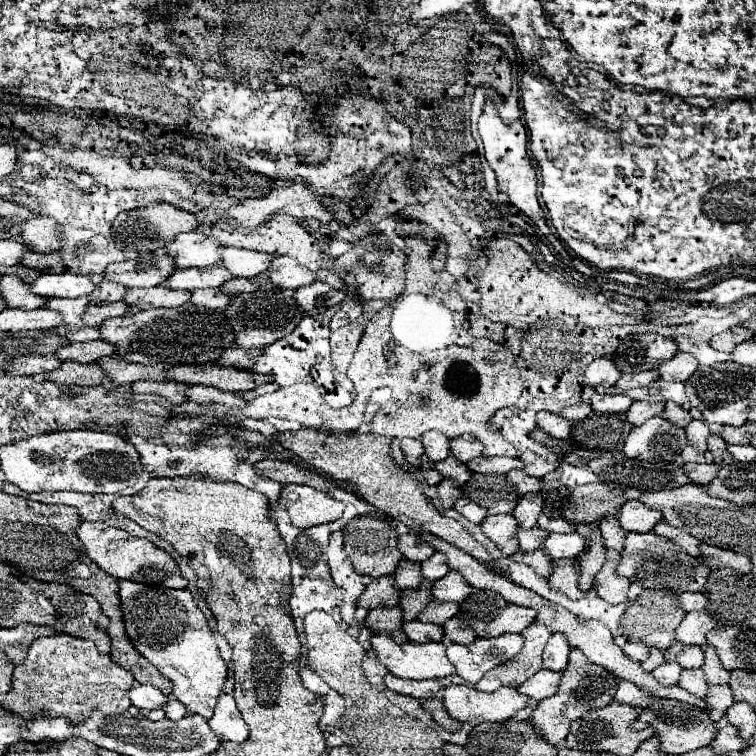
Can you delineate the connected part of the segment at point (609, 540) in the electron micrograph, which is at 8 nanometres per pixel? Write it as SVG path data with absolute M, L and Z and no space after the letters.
M604 517L600 523L600 531L606 539L606 547L610 551L622 551L622 545L624 545L624 539L626 539L626 531L618 525L618 519L616 517Z

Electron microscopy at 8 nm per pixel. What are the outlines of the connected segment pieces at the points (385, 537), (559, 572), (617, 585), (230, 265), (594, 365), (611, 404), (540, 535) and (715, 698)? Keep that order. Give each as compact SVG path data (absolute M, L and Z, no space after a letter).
M382 515L354 517L344 527L344 549L346 555L352 559L356 573L370 575L370 577L392 575L402 559L402 553L398 553L398 529L394 521L386 521L386 517Z
M558 559L554 561L554 573L550 575L550 587L562 589L570 599L582 599L586 593L578 589L578 561L576 559Z
M620 555L608 557L606 563L602 565L602 569L598 571L598 575L594 577L594 589L596 589L596 593L602 599L606 599L608 603L612 603L612 605L626 601L626 593L628 593L628 587L630 587L630 579L626 579L626 577L616 573L618 557Z
M222 247L222 265L234 277L256 277L260 273L266 273L270 261L274 261L274 255L270 253L258 253L238 247Z
M598 357L594 359L586 371L584 371L584 381L590 387L602 385L602 387L614 387L614 383L620 379L620 369L614 365L610 357Z
M596 393L592 397L592 409L596 413L622 413L628 411L632 405L632 397L624 395L624 393Z
M532 527L532 529L520 529L518 531L518 541L520 541L520 549L522 551L536 551L542 547L542 541L546 541L548 531L540 529L540 527Z
M710 685L708 695L706 695L706 703L710 705L710 717L714 721L718 721L718 717L726 715L726 709L730 705L734 705L734 697L732 697L732 689L728 685Z

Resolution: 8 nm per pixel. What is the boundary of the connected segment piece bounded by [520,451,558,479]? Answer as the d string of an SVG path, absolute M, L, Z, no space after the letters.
M524 451L524 453L520 455L520 459L524 461L524 471L526 471L528 475L532 475L532 477L538 477L538 479L558 467L558 463L550 463L550 461L546 461L544 457L538 457L538 455L532 453L532 451Z

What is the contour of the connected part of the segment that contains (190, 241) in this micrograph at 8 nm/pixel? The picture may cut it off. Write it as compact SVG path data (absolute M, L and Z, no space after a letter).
M198 231L180 233L178 239L166 247L168 255L172 255L176 261L176 269L220 265L220 243L212 235Z

